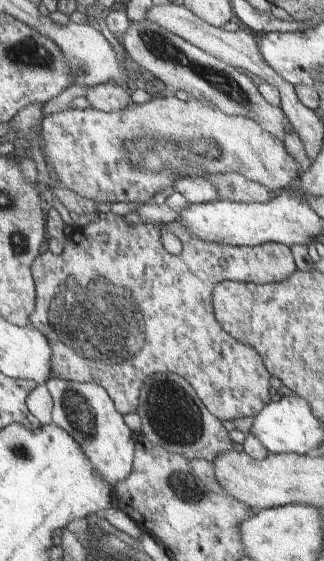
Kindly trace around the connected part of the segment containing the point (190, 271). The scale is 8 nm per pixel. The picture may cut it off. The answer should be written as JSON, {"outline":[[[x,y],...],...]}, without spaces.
{"outline":[[[112,212],[101,213],[95,220],[88,223],[86,227],[81,228],[67,240],[64,244],[64,251],[60,254],[44,252],[38,256],[33,265],[33,275],[37,285],[37,306],[36,311],[32,313],[30,324],[42,331],[49,339],[52,345],[52,371],[58,375],[58,378],[66,379],[66,381],[74,380],[80,383],[96,382],[96,385],[104,386],[111,397],[122,411],[122,414],[136,413],[136,401],[140,401],[140,389],[146,383],[148,377],[152,375],[160,375],[160,373],[173,373],[180,377],[187,378],[188,384],[192,384],[197,394],[200,396],[202,406],[206,406],[219,420],[241,419],[242,417],[255,417],[266,405],[272,403],[270,397],[270,379],[272,375],[266,365],[264,359],[260,357],[260,353],[238,341],[238,339],[228,335],[228,331],[224,329],[218,321],[216,321],[216,311],[214,307],[214,289],[223,281],[235,281],[257,284],[271,284],[290,279],[296,273],[296,261],[294,255],[290,251],[290,246],[278,242],[266,242],[256,246],[230,245],[230,243],[222,243],[222,241],[202,241],[198,235],[192,235],[180,221],[168,222],[168,231],[172,231],[184,243],[184,249],[180,255],[170,253],[164,243],[162,243],[162,235],[160,235],[160,227],[152,224],[138,223],[136,225],[128,224],[124,215],[114,214]]]}

